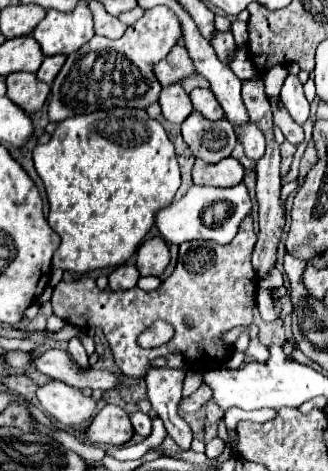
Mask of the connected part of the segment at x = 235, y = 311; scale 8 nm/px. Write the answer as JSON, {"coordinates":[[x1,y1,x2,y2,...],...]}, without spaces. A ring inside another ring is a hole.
{"coordinates":[[248,215,240,223,236,237,226,245,218,245,214,241,182,243,178,263,172,275,162,281,156,291,142,291,138,287,128,291,100,291,92,277,80,277,70,283,60,281,52,293,54,315,76,327,100,327,112,349,116,365,126,377,144,377,150,367,150,361,168,353,182,353,190,361,190,365,196,365,198,369,206,371,208,365,222,363,226,351,230,353,230,347,220,343,220,335,236,325,252,323,252,311,256,307,254,299,258,289,258,275,250,263,254,245,254,221,252,215],[186,315,194,321,192,329,184,325],[156,319,168,321,176,329,176,333,168,341,168,345,156,349,142,349,136,339]]}

